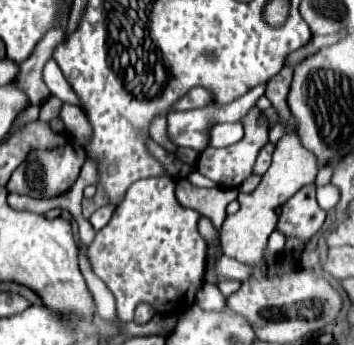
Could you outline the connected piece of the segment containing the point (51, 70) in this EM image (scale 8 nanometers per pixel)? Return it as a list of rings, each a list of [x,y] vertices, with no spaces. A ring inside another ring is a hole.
[[[49,60],[49,62],[45,64],[45,68],[43,68],[43,82],[45,82],[45,86],[49,88],[51,96],[57,96],[57,98],[63,100],[63,102],[73,102],[73,104],[79,106],[79,100],[77,100],[75,92],[73,92],[71,86],[65,82],[65,78],[63,78],[59,66],[55,64],[55,60]]]

